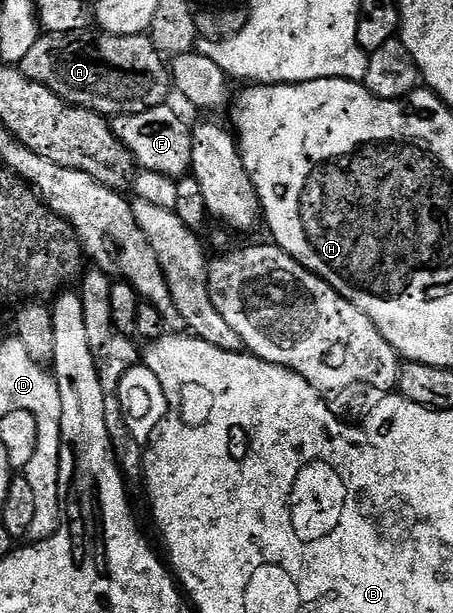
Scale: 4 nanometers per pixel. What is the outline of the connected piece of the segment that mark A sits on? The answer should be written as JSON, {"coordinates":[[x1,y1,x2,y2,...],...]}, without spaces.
{"coordinates":[[43,33,17,66,25,77,45,85,71,106,84,107,104,117,145,113,145,109,164,106,167,94,173,91,168,64,147,33]]}

